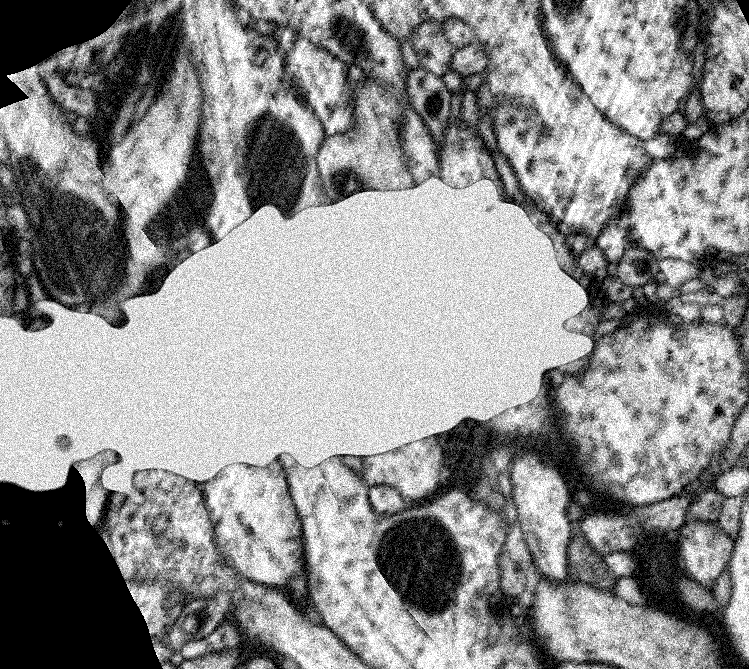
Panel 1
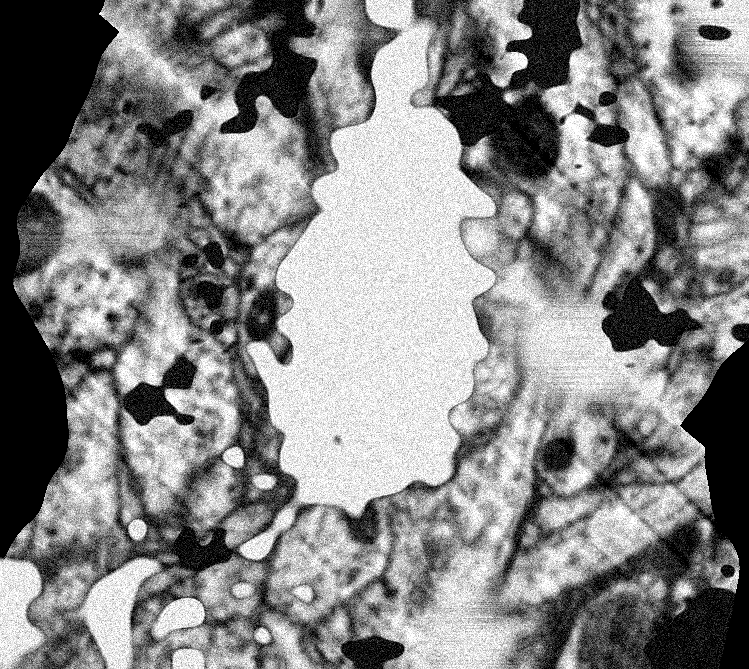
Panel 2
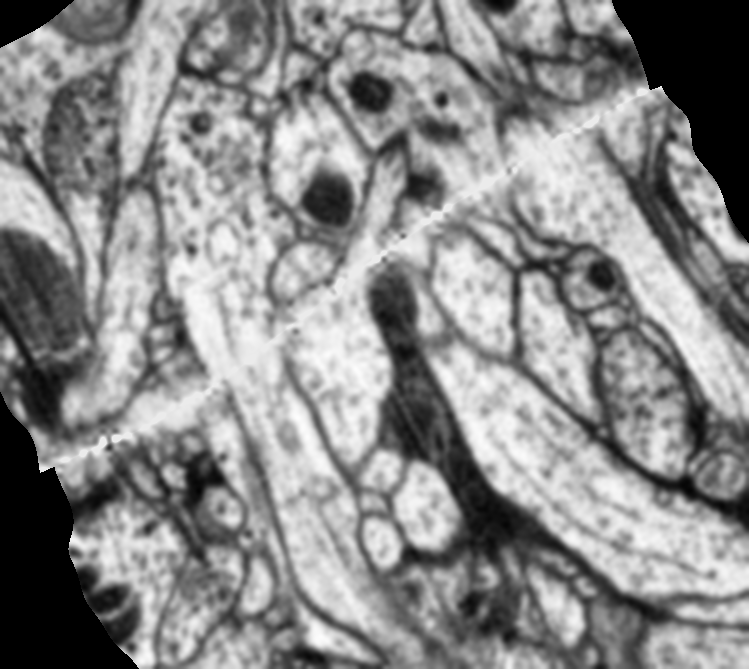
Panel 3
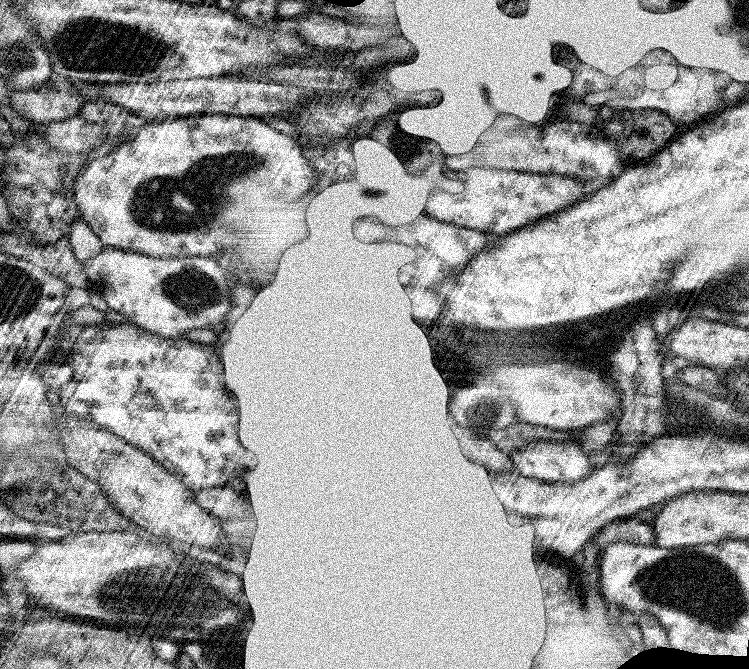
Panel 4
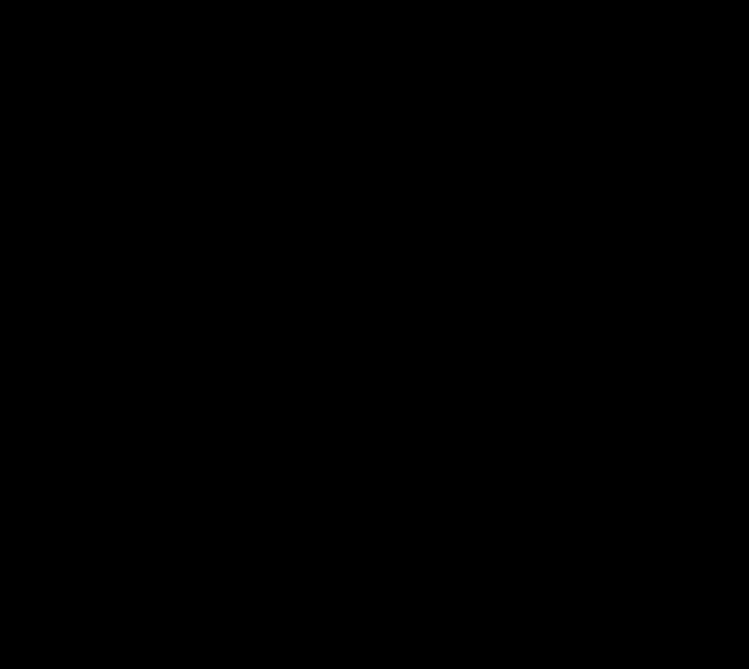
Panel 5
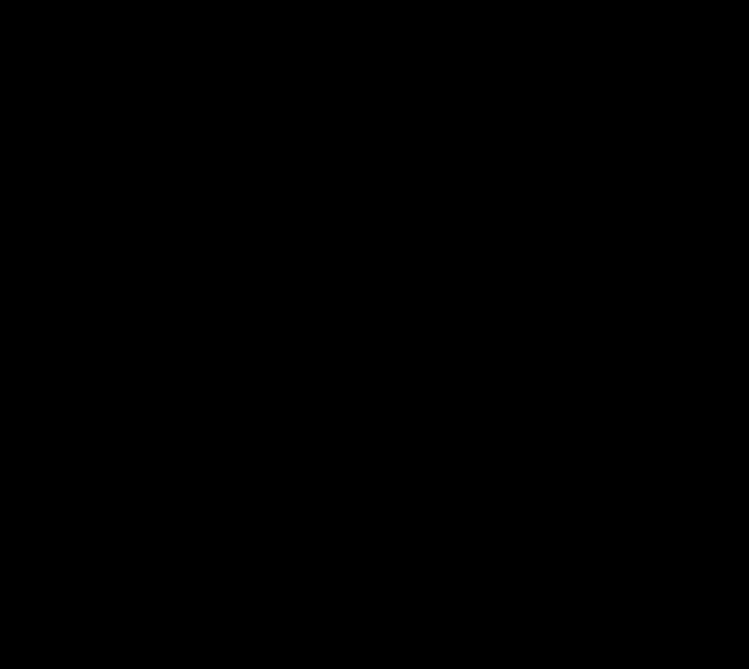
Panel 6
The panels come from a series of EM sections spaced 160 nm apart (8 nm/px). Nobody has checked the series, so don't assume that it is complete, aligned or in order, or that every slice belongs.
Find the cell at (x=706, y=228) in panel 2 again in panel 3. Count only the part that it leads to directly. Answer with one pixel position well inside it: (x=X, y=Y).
(x=255, y=600)

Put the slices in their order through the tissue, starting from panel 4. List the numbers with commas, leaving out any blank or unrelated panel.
4, 3, 2, 1

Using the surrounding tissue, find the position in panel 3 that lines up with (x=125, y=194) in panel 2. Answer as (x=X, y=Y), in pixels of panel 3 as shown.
(x=726, y=293)

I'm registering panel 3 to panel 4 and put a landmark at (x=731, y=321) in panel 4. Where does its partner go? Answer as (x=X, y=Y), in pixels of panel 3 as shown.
(x=598, y=648)

